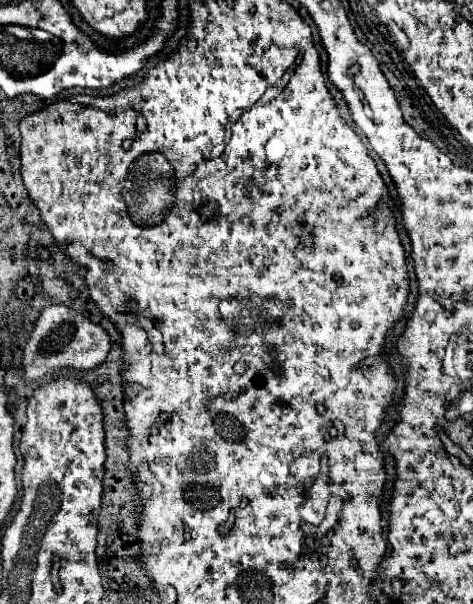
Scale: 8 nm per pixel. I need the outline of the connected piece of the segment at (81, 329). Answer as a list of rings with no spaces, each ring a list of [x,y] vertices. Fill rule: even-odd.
[[[52,305],[42,311],[36,329],[32,331],[26,347],[24,347],[24,377],[28,381],[38,381],[58,369],[74,367],[74,369],[92,369],[100,365],[110,351],[110,337],[104,333],[104,329],[74,309],[66,305]]]

